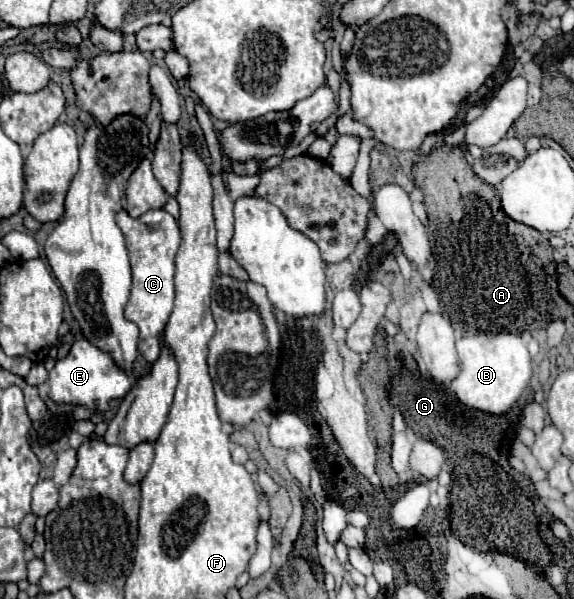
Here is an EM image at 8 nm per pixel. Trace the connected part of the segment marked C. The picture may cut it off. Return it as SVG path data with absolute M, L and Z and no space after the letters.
M120 210L116 216L132 264L132 294L126 304L126 318L140 328L138 354L152 364L158 360L162 350L160 332L166 326L172 306L174 306L174 256L182 242L180 226L172 214L166 210L150 210L138 218L130 218L126 210Z

